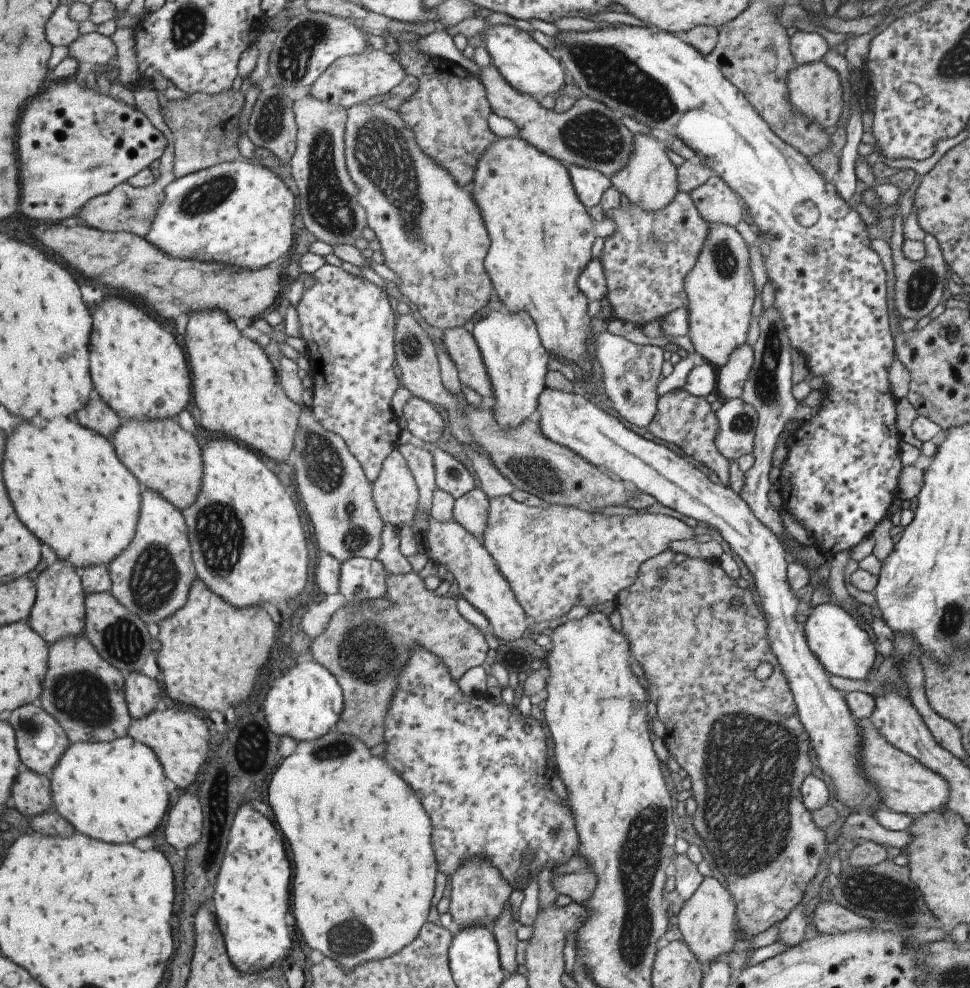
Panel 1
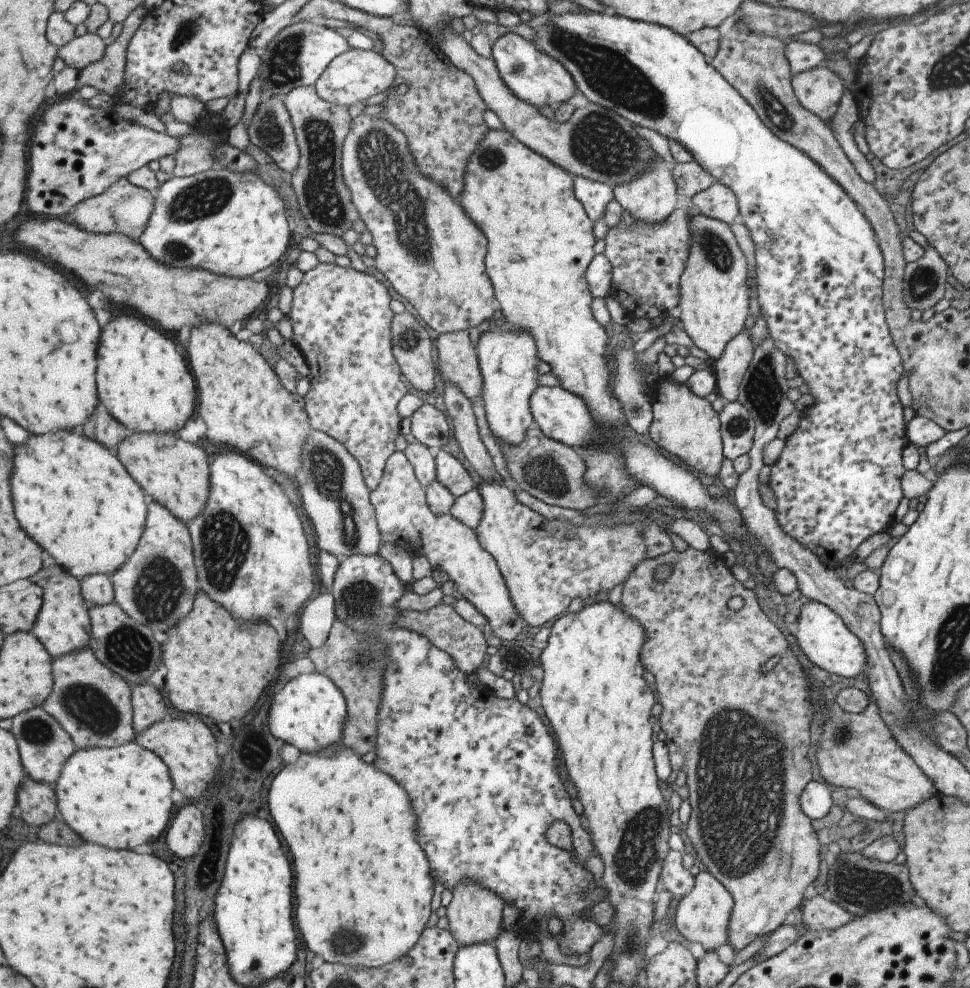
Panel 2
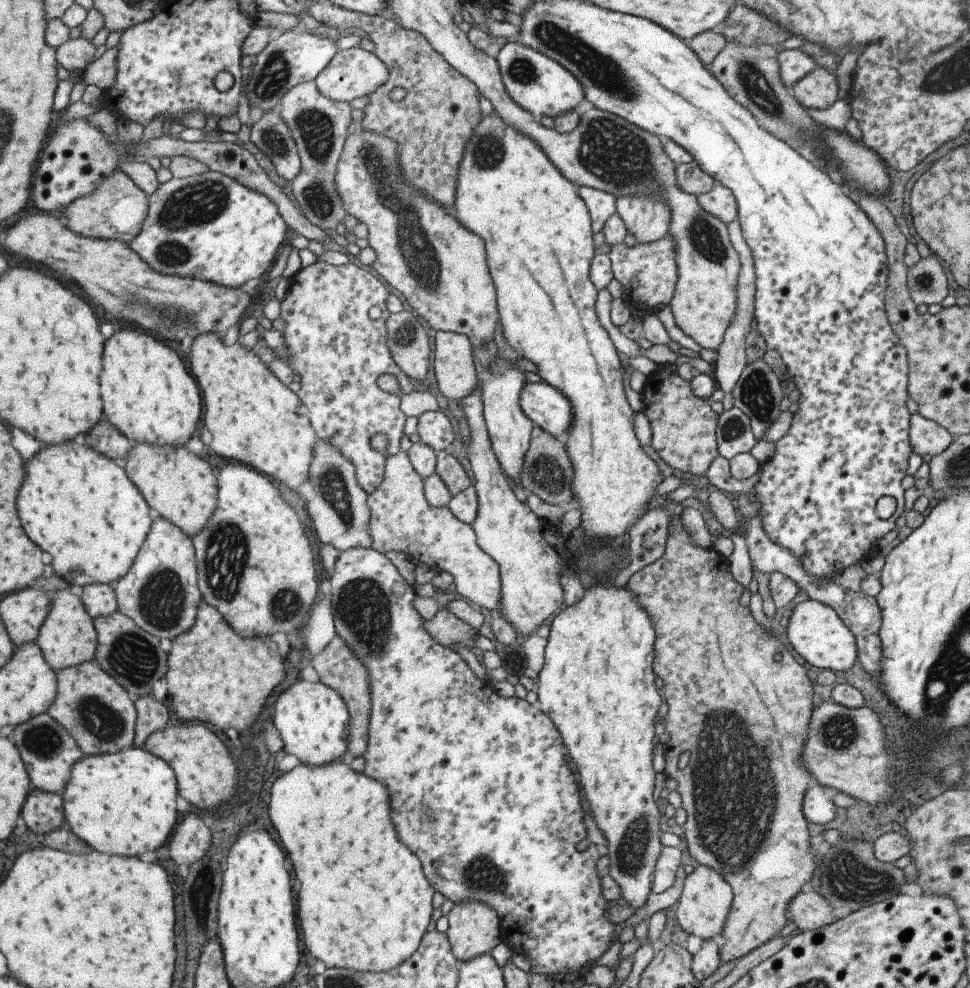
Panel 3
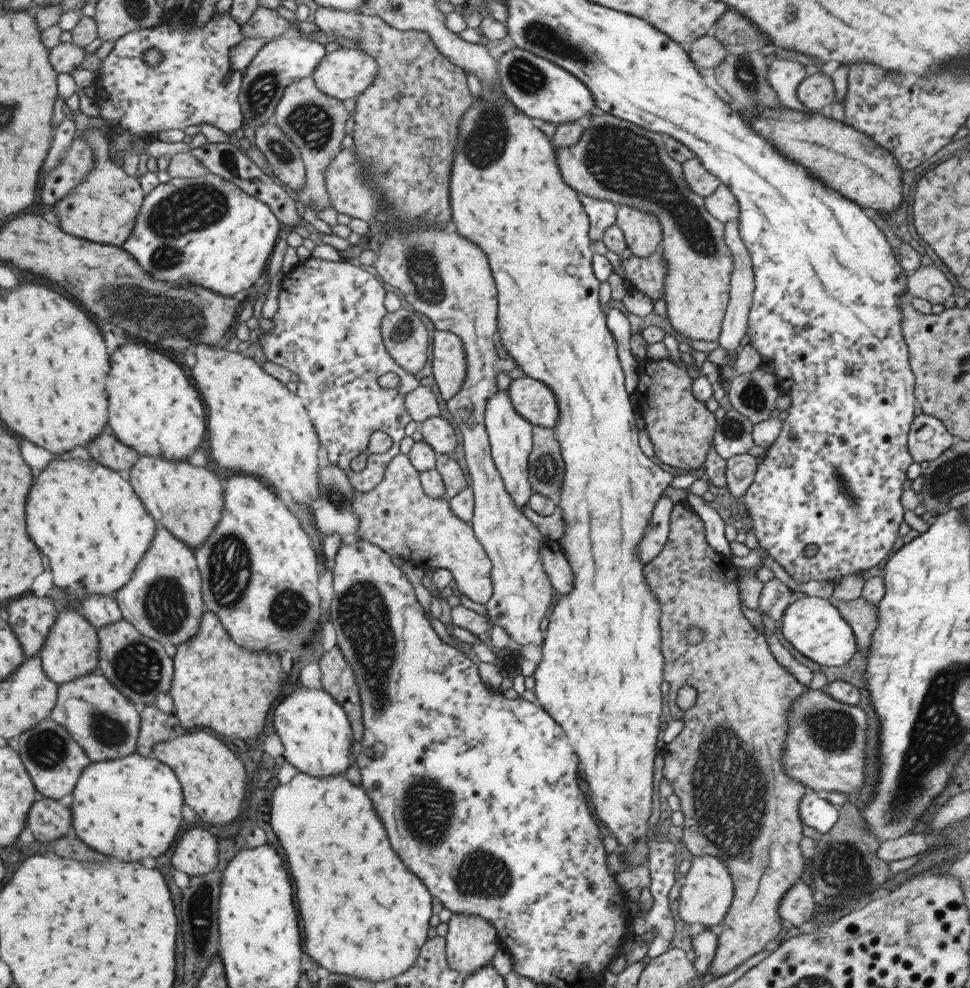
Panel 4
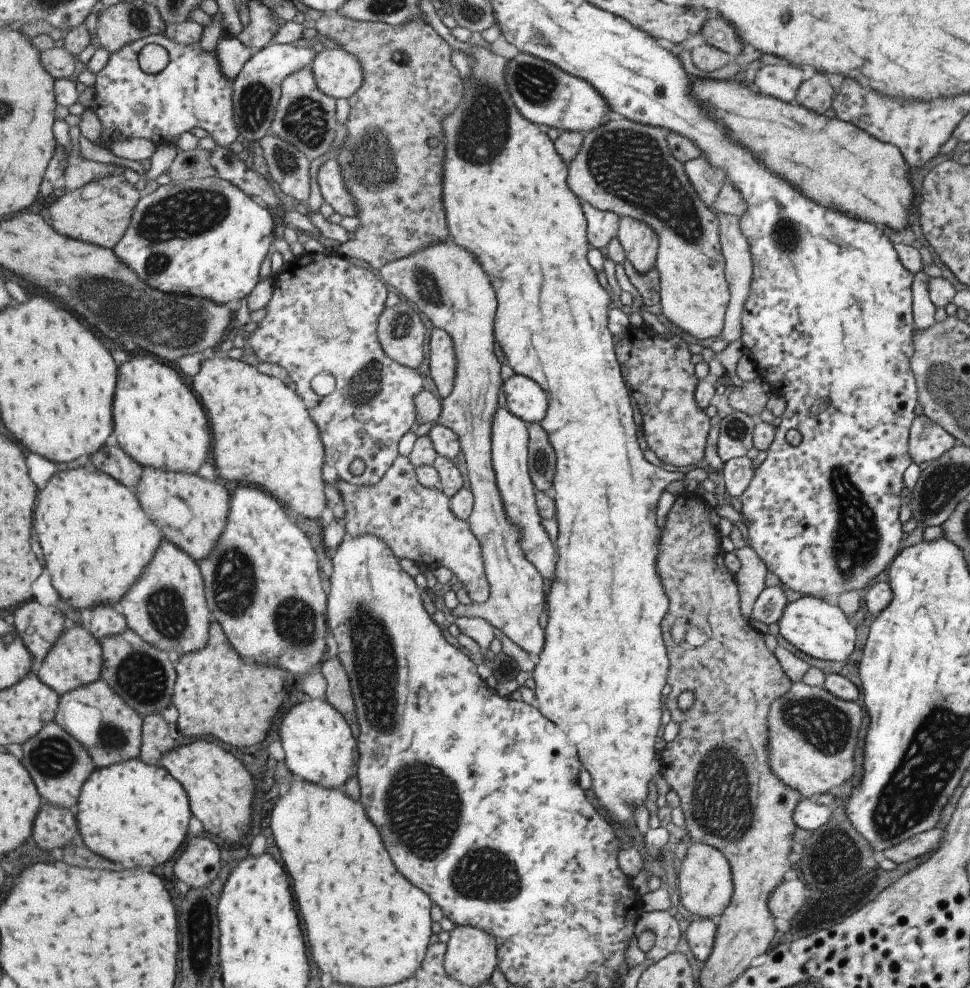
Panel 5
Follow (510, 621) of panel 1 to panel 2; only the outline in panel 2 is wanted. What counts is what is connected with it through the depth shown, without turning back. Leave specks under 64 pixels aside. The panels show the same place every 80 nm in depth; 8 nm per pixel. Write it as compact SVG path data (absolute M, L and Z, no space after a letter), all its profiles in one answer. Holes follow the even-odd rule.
M393 451L390 458L386 460L381 482L370 491L369 496L371 506L374 508L374 519L379 531L380 545L384 542L391 542L405 551L411 550L411 554L414 556L423 556L432 569L443 570L457 586L457 592L486 618L492 633L500 640L515 641L515 636L522 634L525 624L511 604L506 584L493 557L481 548L472 528L453 518L449 512L434 515L428 509L424 489L414 477L411 463L401 451Z

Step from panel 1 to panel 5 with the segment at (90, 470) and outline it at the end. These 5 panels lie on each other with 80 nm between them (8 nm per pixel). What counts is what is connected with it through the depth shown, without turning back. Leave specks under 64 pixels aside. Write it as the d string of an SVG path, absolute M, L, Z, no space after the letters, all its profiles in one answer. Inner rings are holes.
M75 466L71 470L67 470L67 472L59 472L59 476L55 476L55 480L51 480L49 484L51 486L45 488L45 492L41 494L41 500L39 500L39 508L37 508L37 530L39 530L41 546L45 550L45 560L47 560L49 572L53 574L53 586L59 590L59 594L63 596L63 601L75 610L88 608L91 611L93 608L101 607L102 605L116 606L117 603L124 599L127 592L131 590L133 584L141 579L145 568L150 566L155 555L158 554L159 548L161 548L161 544L165 540L162 528L159 528L150 519L149 514L142 507L135 490L132 490L122 482L115 480L112 476L102 473L97 469L93 473L89 472L89 470L83 470L83 468L76 468Z

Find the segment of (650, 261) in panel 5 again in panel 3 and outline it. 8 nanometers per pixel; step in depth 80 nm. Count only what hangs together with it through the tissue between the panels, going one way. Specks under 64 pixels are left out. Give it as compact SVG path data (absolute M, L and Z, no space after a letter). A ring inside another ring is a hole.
M617 197L616 213L625 230L642 245L668 234L670 212L664 201L649 197Z

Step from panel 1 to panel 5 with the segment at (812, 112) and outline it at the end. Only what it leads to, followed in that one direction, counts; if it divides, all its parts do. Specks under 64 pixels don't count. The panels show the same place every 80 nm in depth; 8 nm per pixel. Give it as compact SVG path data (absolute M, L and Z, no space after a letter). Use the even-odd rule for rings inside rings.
M813 74L809 80L802 81L797 88L794 103L822 115L832 106L834 94L823 74Z

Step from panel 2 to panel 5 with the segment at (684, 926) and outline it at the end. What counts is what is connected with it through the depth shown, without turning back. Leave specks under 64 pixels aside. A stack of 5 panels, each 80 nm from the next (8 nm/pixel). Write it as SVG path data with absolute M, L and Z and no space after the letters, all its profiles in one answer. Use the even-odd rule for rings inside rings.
M691 843L680 860L678 871L675 889L679 892L679 904L690 912L692 918L711 919L713 916L719 916L732 895L730 866L723 853L705 843Z

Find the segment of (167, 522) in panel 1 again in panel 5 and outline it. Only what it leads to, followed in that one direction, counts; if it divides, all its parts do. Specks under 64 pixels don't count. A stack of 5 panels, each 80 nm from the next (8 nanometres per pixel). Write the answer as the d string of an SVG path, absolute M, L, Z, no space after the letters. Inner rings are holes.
M165 539L162 544L163 548L159 548L158 554L147 567L147 576L139 579L115 607L127 617L129 628L139 633L149 644L167 652L175 650L178 656L189 655L202 651L210 643L210 628L214 620L206 597L206 582L196 560L171 541Z

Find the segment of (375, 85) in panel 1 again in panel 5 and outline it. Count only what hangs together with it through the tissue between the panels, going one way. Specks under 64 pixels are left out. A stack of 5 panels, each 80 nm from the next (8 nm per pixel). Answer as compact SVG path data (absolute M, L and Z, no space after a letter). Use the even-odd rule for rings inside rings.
M323 49L312 62L319 88L331 98L349 98L362 84L362 66L343 49Z

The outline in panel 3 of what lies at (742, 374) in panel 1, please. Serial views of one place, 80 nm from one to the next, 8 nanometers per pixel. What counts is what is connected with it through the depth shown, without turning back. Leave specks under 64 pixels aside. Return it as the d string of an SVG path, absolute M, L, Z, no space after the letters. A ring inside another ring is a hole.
M734 222L726 223L727 238L731 246L735 249L739 259L739 270L736 276L736 303L734 315L731 317L727 328L722 336L722 341L717 348L717 357L713 364L713 379L715 380L716 388L723 392L723 398L720 401L722 411L732 407L732 388L735 381L739 378L741 371L745 366L745 336L751 328L751 319L754 309L754 268L750 248L743 240L741 229L737 228Z

